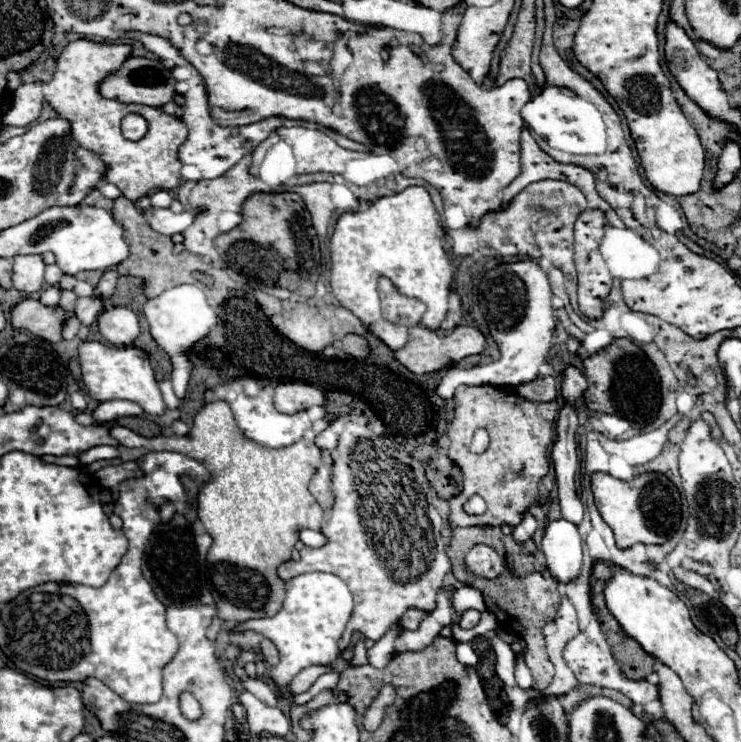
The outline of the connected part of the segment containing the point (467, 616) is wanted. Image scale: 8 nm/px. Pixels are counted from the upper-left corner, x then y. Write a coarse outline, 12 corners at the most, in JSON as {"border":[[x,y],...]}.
{"border":[[479,611],[463,613],[461,629],[471,629],[479,623]]}

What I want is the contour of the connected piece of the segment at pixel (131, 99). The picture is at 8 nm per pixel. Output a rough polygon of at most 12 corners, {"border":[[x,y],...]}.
{"border":[[129,57],[99,85],[105,99],[161,107],[175,95],[171,69]]}

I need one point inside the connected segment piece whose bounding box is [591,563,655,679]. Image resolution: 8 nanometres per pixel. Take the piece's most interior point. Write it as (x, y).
(636, 664)

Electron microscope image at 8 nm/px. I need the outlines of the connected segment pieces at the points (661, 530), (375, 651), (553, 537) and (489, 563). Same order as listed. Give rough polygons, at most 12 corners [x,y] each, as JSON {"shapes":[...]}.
{"shapes":[[[593,473],[591,491],[619,549],[665,543],[681,497],[665,475],[621,481]],[[393,625],[367,651],[373,667],[385,667],[395,655],[393,643],[401,625]],[[565,519],[543,529],[541,551],[555,579],[581,571],[581,537]],[[487,545],[469,551],[469,573],[497,579],[505,559]]]}

